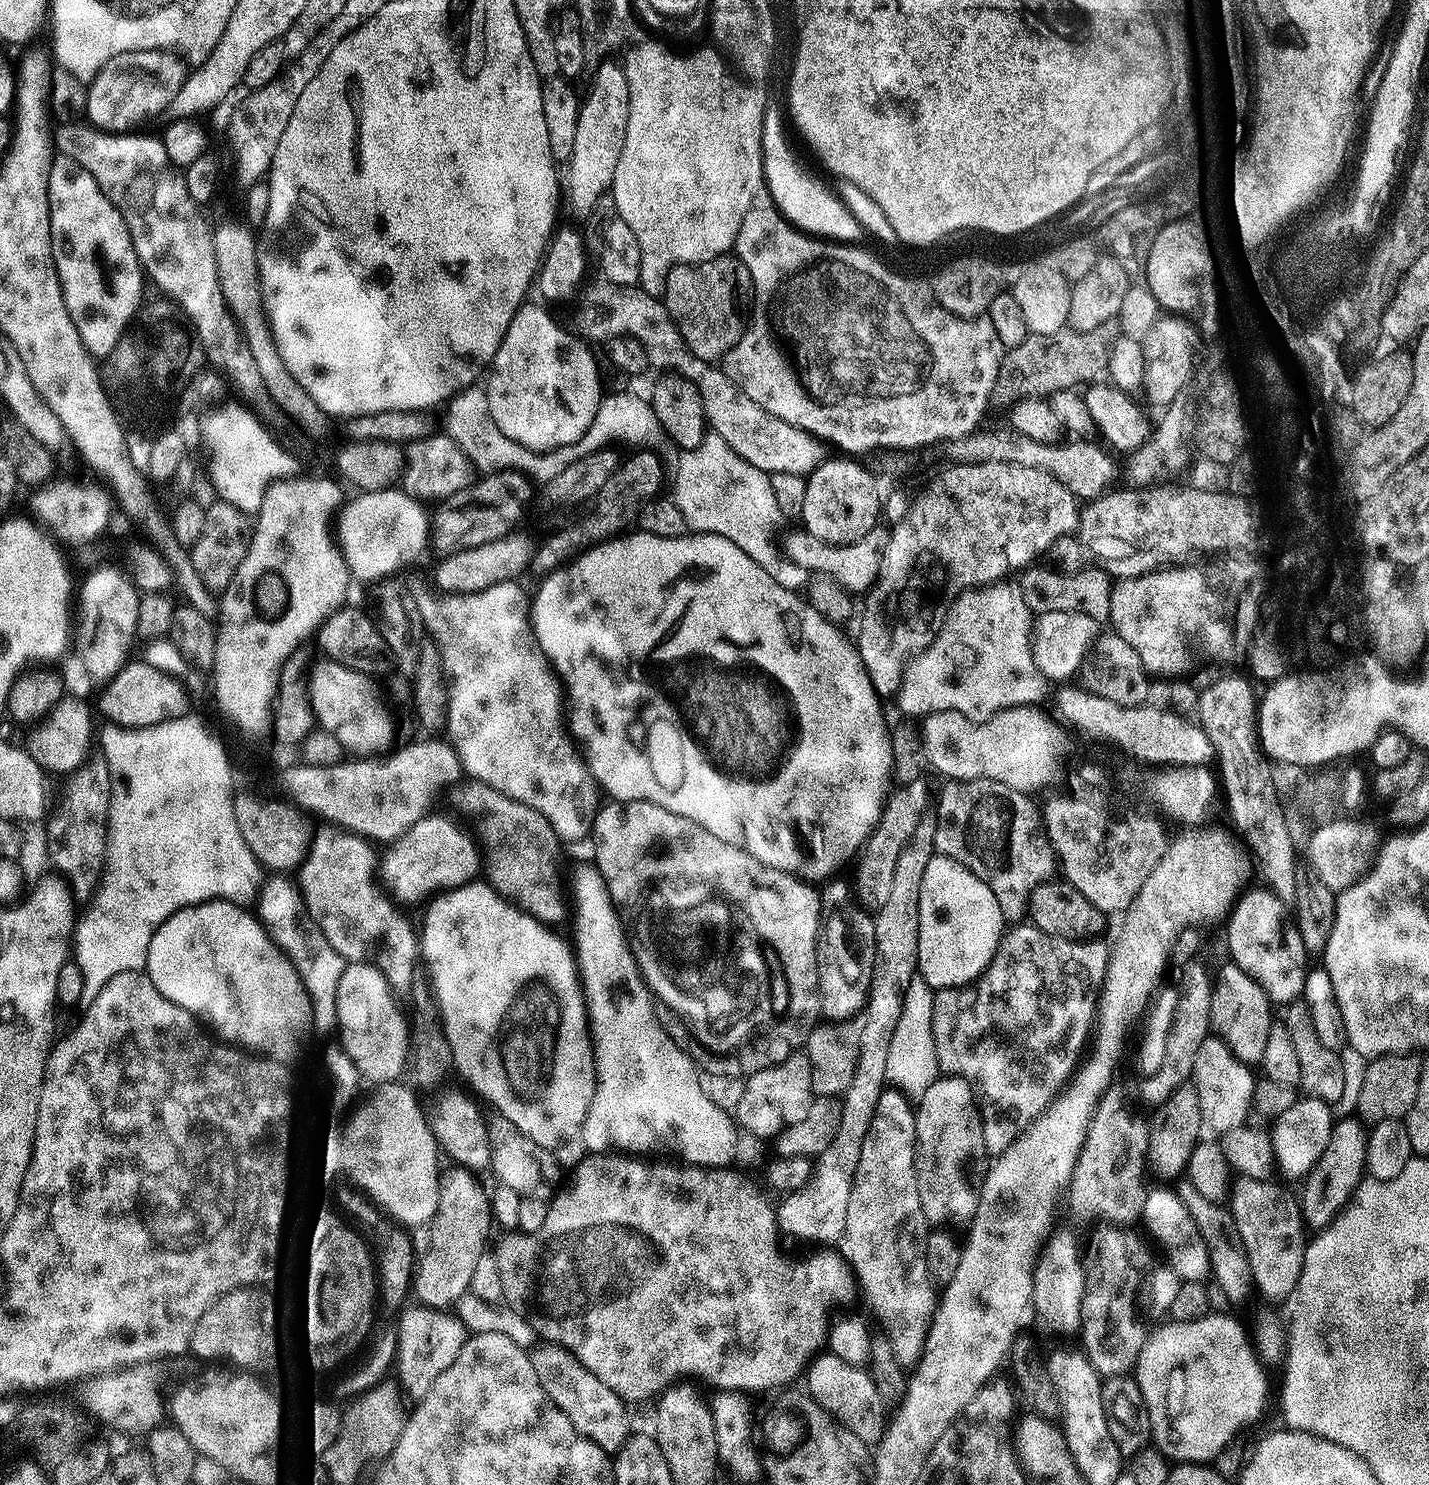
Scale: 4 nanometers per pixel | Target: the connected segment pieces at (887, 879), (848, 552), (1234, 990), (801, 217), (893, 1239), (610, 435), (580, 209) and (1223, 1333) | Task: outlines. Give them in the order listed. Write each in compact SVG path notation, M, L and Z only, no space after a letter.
M923 779L915 780L897 787L889 795L884 805L884 813L880 815L878 827L858 853L858 859L855 861L857 864L854 896L865 909L879 910L882 906L886 906L894 879L894 862L898 862L898 854L902 854L904 844L910 838L910 834L914 834L926 810L924 806L928 802L928 792L924 789L924 783Z
M883 526L872 528L870 534L858 538L858 542L853 544L827 544L814 538L814 534L797 530L797 532L785 534L782 551L790 562L803 568L805 573L829 576L834 578L834 582L840 584L849 594L857 594L856 592L864 594L876 582L882 554L884 549L888 547L889 539L889 529L886 530Z
M1231 962L1225 964L1225 968L1214 976L1209 1016L1211 1031L1220 1037L1234 1058L1238 1058L1242 1064L1256 1066L1262 1058L1262 1050L1266 1048L1266 1034L1274 1023L1274 1016L1268 1010L1270 1001L1267 994L1239 966Z
M770 138L765 139L762 152L764 155L762 178L766 183L767 193L780 209L781 216L793 227L799 228L807 235L843 244L855 243L861 234L863 236L864 229L855 216L831 189L829 191L800 166L798 158L783 160L784 154L774 152L774 148L770 146Z
M885 1090L882 1098L878 1098L878 1106L874 1110L874 1118L870 1122L870 1130L866 1134L866 1142L862 1144L862 1158L858 1162L856 1177L852 1180L850 1206L846 1206L846 1226L842 1237L842 1245L844 1244L842 1254L850 1263L859 1285L862 1287L863 1295L865 1292L868 1302L872 1306L873 1314L884 1323L884 1328L888 1331L886 1339L890 1346L893 1347L894 1358L900 1364L900 1367L905 1370L912 1370L919 1365L920 1359L924 1354L924 1344L928 1341L928 1331L934 1326L934 1317L938 1311L938 1292L933 1285L926 1266L926 1250L928 1249L930 1225L924 1216L922 1202L918 1194L918 1186L916 1185L916 1114L913 1105L910 1106L908 1104L911 1104L909 1097L899 1090Z
M469 386L447 403L448 428L447 435L471 461L473 467L481 473L489 472L516 472L528 477L529 481L546 482L550 478L562 474L570 462L578 462L578 458L586 458L586 454L598 452L602 448L617 446L616 444L636 444L632 446L648 446L652 439L658 436L658 425L655 416L647 399L640 396L631 396L628 392L613 391L601 399L598 410L594 414L594 422L578 438L578 442L567 444L561 448L555 448L553 452L531 452L528 448L523 448L518 442L506 438L502 430L494 422L494 418L488 409L488 394L483 387Z
M619 63L604 64L592 80L588 97L583 97L580 113L576 116L574 146L566 161L568 167L568 204L574 215L585 218L594 204L612 186L614 170L618 166L620 151L624 149L628 125L628 87L623 67Z
M1209 1314L1198 1318L1194 1322L1182 1322L1172 1320L1161 1326L1157 1332L1149 1331L1144 1344L1140 1348L1138 1357L1134 1363L1134 1375L1138 1386L1142 1390L1142 1398L1146 1402L1148 1411L1148 1421L1152 1427L1150 1436L1154 1441L1155 1447L1164 1453L1165 1457L1171 1458L1176 1462L1188 1462L1199 1460L1202 1462L1212 1462L1212 1459L1227 1446L1232 1440L1232 1435L1239 1430L1243 1424L1248 1424L1251 1420L1256 1420L1260 1416L1260 1411L1264 1408L1264 1399L1268 1396L1268 1380L1264 1377L1265 1369L1262 1367L1250 1339L1246 1328L1243 1328L1236 1320L1231 1320L1228 1314Z

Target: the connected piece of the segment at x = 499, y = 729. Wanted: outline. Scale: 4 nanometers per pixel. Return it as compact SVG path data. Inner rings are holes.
M509 582L498 586L490 586L486 590L469 593L445 592L432 586L430 588L413 587L411 589L412 597L416 600L418 610L424 619L427 635L438 646L440 657L444 663L444 674L448 681L448 727L446 732L447 735L452 735L450 744L455 748L459 756L463 771L465 773L469 772L472 775L469 777L473 781L487 784L488 787L498 790L502 795L508 796L512 800L517 800L519 804L525 804L534 810L538 810L538 814L542 814L546 818L546 822L550 822L550 826L561 841L584 840L587 836L589 839L596 823L596 813L602 804L602 799L600 800L602 792L593 776L592 768L589 767L587 759L582 755L581 749L578 747L577 741L566 723L566 716L564 720L566 696L562 691L562 681L551 660L548 659L548 655L540 648L535 632L532 631L529 593L527 596L518 585L519 583Z

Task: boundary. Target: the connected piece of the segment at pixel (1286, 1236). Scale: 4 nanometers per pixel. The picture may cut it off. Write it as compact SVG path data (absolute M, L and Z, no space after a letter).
M1240 1178L1232 1185L1230 1193L1230 1211L1234 1222L1238 1226L1238 1234L1242 1234L1242 1246L1250 1258L1250 1270L1252 1271L1252 1283L1255 1291L1265 1296L1267 1303L1272 1306L1280 1306L1283 1302L1291 1301L1294 1286L1298 1286L1298 1278L1302 1274L1302 1262L1304 1261L1304 1249L1306 1247L1306 1225L1302 1215L1301 1205L1284 1188L1272 1184L1271 1179L1249 1180Z

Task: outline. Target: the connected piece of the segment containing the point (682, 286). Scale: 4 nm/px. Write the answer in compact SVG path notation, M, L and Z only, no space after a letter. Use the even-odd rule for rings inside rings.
M735 255L715 256L712 260L703 260L700 264L675 264L666 278L662 297L672 321L682 334L684 345L700 360L719 361L742 338L746 327L746 317L753 303L752 279L746 266Z

